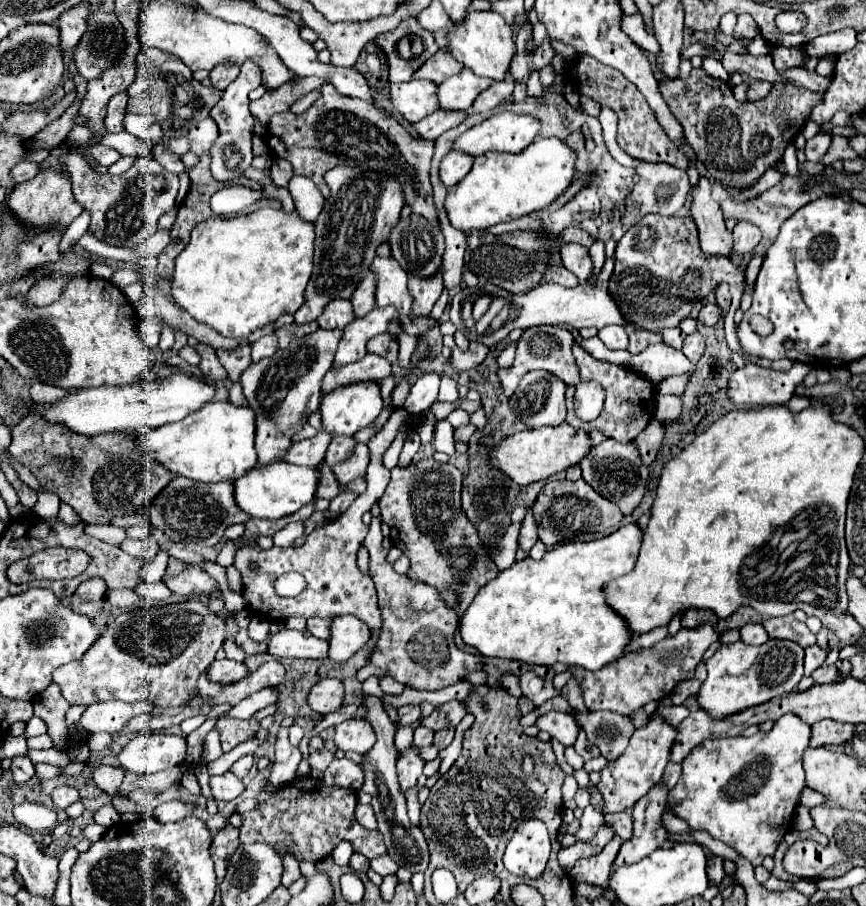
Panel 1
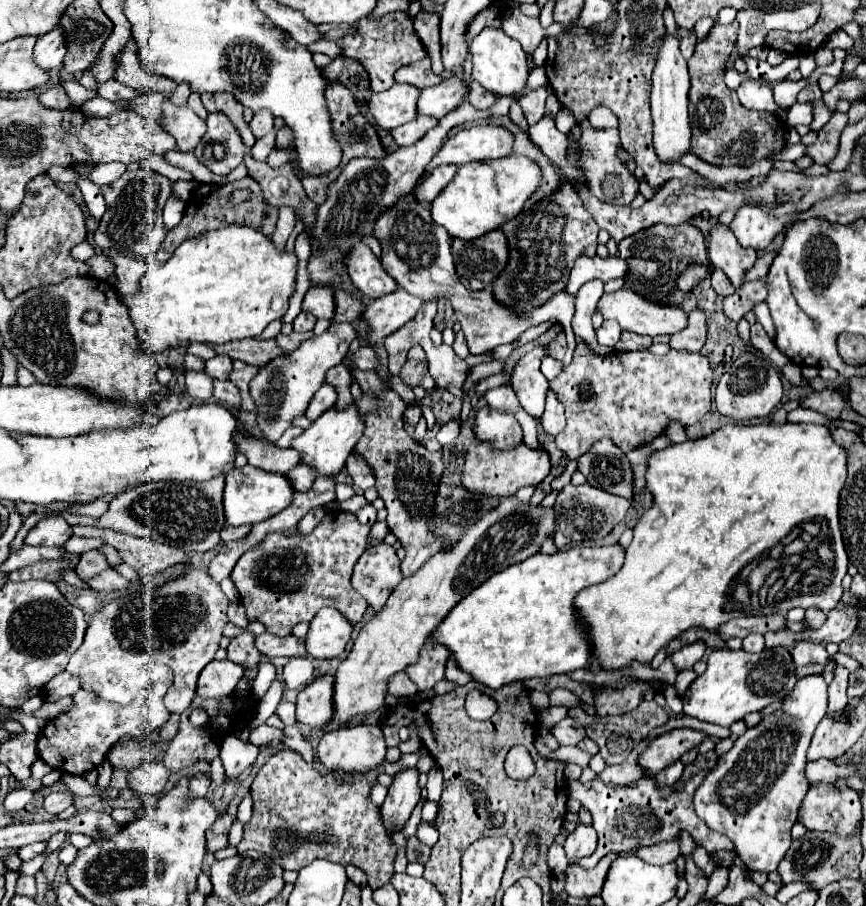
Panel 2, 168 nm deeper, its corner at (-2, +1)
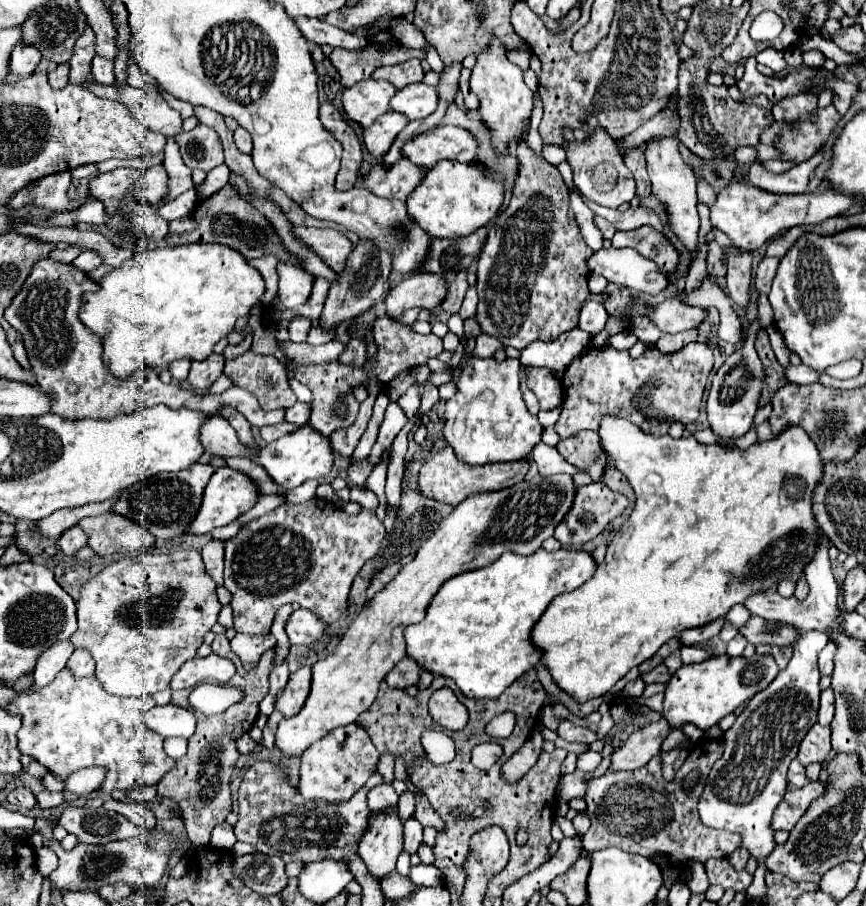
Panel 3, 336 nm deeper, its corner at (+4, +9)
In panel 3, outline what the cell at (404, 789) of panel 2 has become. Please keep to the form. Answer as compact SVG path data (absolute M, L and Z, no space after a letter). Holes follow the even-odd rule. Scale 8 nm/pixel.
M397 804L373 810L371 826L359 842L359 856L375 878L387 876L403 850L403 822Z

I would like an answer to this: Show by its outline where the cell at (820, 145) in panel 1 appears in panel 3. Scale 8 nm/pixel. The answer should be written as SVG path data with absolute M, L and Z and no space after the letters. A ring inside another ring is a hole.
M747 146L747 148L741 148L737 152L733 152L733 158L743 162L743 164L753 164L757 162L757 148L755 146Z

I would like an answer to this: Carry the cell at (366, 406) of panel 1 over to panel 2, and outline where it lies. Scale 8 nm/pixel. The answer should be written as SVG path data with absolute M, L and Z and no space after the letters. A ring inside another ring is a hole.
M331 408L327 410L327 414L317 418L301 436L297 436L291 442L291 446L301 454L301 464L311 466L317 472L317 476L337 476L343 470L347 456L355 448L355 442L359 442L363 428L365 426L357 414L357 408L347 410Z

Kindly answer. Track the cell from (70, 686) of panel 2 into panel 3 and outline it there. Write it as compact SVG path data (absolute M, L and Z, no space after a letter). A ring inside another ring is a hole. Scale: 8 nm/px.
M75 650L71 654L71 658L67 660L67 670L75 676L75 678L83 678L83 676L91 676L95 670L95 662L93 658L89 658L89 654L85 654L85 650Z

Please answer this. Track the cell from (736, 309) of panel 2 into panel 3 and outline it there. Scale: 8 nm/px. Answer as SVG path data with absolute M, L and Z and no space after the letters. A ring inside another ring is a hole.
M763 258L761 260L761 264L757 268L757 276L755 276L755 288L761 294L769 294L771 282L773 282L773 276L777 270L777 262L779 262L779 258Z

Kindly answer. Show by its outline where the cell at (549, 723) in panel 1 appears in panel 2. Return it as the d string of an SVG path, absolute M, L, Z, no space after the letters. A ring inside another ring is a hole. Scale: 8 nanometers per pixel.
M563 718L551 732L559 740L561 746L575 746L587 736L585 728L575 718Z

